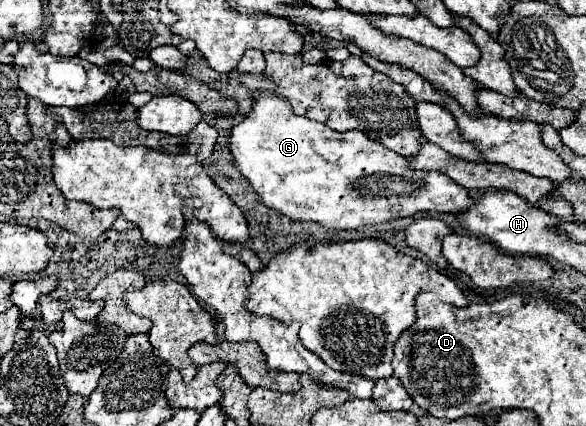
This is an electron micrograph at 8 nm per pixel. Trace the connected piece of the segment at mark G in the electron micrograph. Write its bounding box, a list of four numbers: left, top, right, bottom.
[230,90,472,230]

